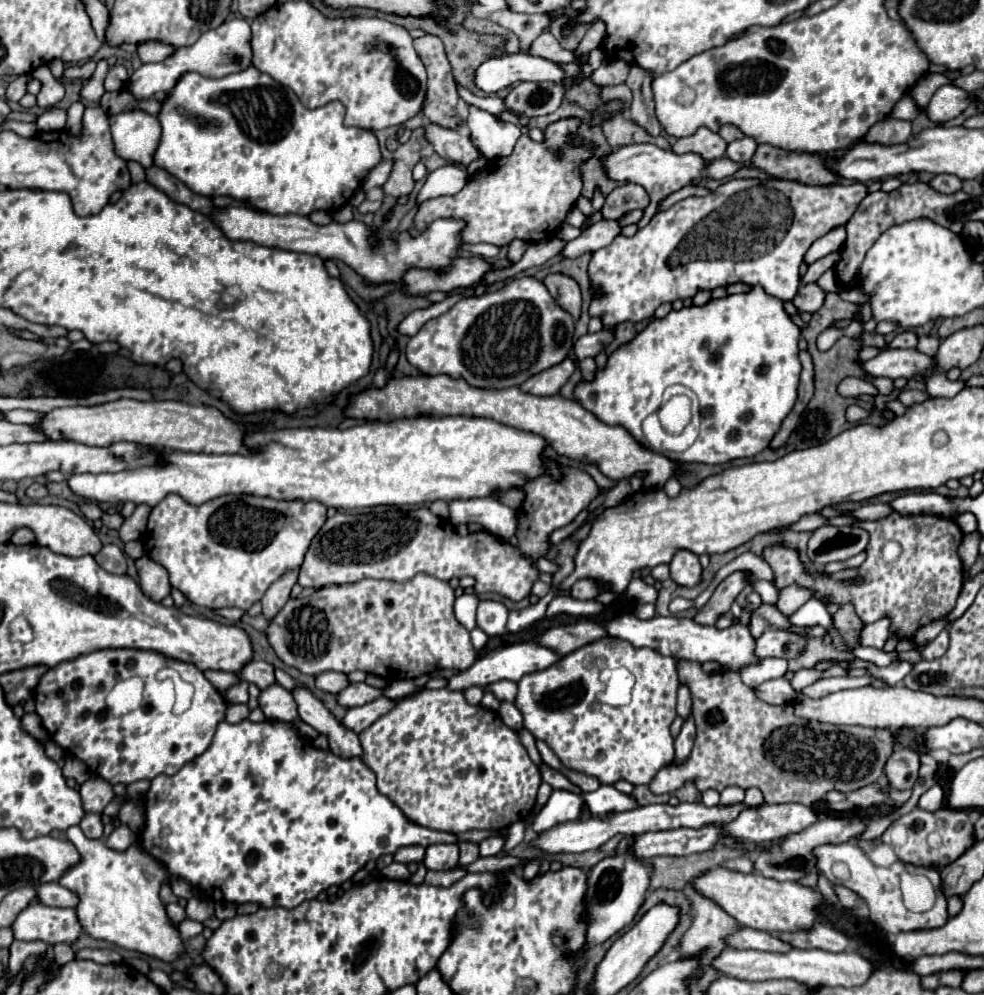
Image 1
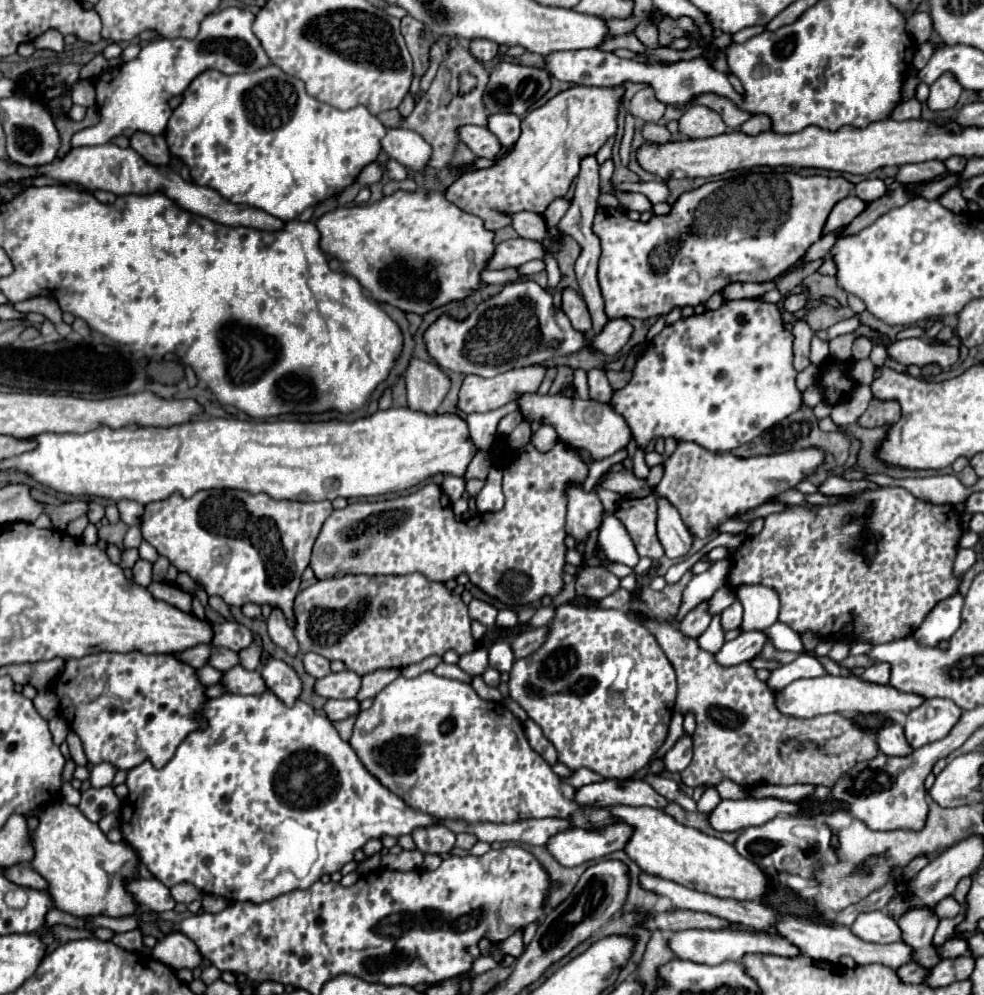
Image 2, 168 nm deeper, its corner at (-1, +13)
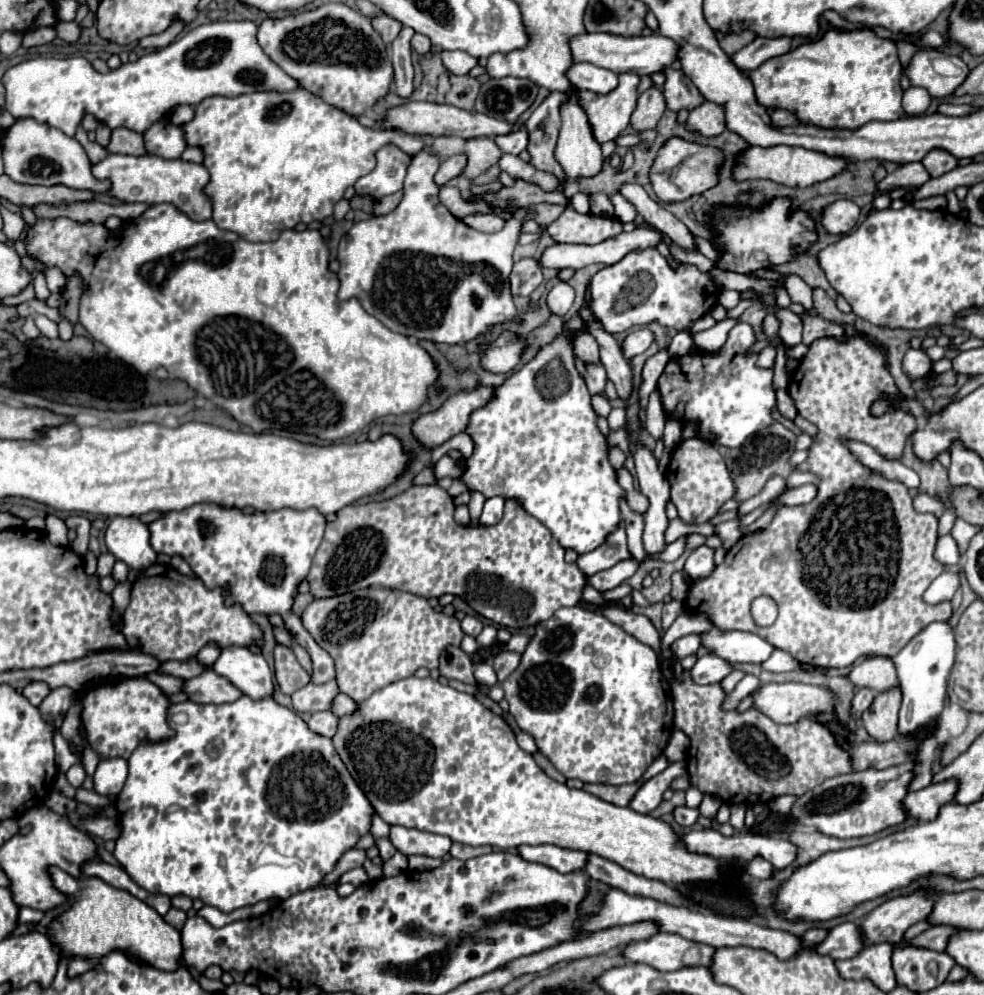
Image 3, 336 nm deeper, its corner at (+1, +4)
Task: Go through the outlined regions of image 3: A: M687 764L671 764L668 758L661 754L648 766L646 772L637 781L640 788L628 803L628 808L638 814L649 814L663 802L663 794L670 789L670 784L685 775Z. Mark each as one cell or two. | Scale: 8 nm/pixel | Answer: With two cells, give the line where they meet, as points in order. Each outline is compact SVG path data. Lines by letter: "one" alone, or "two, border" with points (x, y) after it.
A: two, border (670, 764), (655, 775), (641, 784)

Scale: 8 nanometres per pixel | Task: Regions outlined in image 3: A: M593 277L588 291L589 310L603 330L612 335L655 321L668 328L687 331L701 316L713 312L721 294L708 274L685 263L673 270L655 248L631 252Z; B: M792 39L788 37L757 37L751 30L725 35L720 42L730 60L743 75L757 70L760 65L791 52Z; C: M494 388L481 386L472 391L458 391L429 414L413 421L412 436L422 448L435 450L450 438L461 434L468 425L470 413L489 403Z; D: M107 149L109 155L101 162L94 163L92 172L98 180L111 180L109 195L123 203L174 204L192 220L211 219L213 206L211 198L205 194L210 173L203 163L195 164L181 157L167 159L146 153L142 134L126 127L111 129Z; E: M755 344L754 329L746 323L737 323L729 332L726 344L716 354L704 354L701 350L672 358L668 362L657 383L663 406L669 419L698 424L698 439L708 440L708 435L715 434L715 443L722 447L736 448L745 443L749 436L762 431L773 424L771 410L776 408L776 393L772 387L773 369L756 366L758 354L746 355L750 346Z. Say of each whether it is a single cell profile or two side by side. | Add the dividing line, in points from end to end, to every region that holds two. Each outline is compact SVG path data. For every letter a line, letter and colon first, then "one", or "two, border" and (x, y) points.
A: one
B: two, border (757, 37), (742, 47), (728, 56)
C: one
D: two, border (109, 153), (135, 155), (147, 153)
E: one

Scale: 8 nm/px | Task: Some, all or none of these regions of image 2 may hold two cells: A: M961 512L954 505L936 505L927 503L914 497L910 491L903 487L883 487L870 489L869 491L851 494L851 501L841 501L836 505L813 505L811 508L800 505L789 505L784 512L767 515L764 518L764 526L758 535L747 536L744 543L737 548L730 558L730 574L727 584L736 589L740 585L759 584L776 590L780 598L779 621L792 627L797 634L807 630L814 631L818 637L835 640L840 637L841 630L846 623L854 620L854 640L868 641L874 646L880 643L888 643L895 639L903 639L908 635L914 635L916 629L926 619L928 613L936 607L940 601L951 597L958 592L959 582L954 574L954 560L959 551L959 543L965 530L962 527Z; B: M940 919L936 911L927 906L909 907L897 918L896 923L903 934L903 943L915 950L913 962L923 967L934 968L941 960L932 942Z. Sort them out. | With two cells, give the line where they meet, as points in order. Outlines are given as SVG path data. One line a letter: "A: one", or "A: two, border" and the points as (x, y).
A: one
B: one

